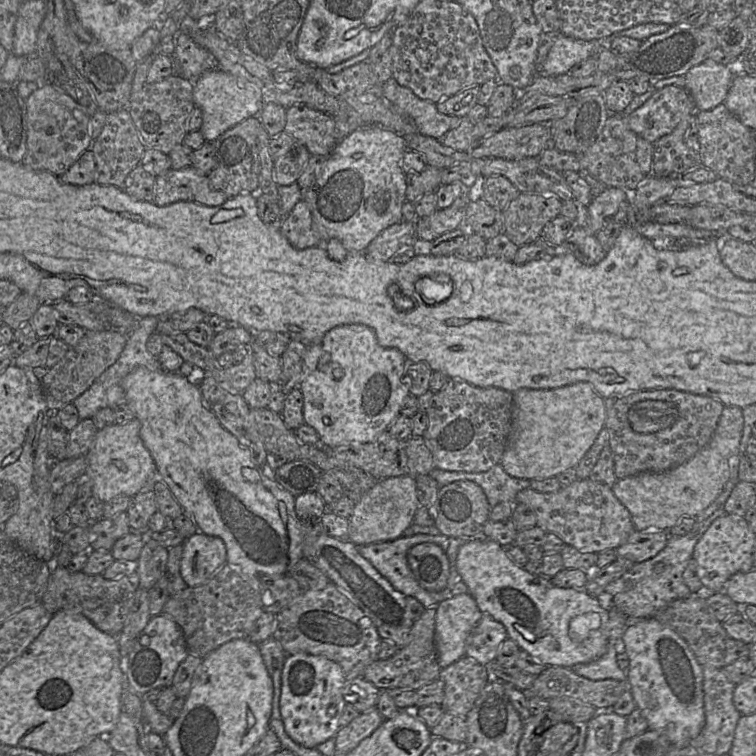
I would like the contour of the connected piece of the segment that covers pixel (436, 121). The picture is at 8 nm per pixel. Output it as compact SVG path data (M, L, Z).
M392 76L382 84L381 96L409 117L415 124L417 132L438 140L463 120L461 117L440 113L436 103L418 97L410 88L398 84Z

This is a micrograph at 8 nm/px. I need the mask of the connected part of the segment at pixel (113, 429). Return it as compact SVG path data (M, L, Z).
M134 418L123 424L112 424L98 430L94 441L85 455L87 467L85 478L92 483L93 496L102 502L126 495L134 497L148 488L157 478L155 462L140 437L141 423Z

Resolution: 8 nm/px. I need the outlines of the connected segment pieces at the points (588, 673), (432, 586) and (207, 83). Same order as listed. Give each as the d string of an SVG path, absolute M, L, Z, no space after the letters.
M609 642L607 651L599 659L589 663L576 664L570 669L575 674L590 680L627 681L626 673L619 668L616 656L614 642Z
M436 543L416 544L407 552L408 565L424 589L439 592L447 585L449 561L443 548Z
M222 69L205 71L194 84L193 98L195 107L202 111L202 125L199 130L207 142L213 142L243 120L259 116L265 104L256 84Z

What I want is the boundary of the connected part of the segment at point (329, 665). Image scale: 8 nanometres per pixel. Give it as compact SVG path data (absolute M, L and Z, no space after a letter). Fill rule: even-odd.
M305 653L288 655L281 677L280 711L289 737L309 749L335 737L346 705L343 698L345 685L341 666L332 660Z

